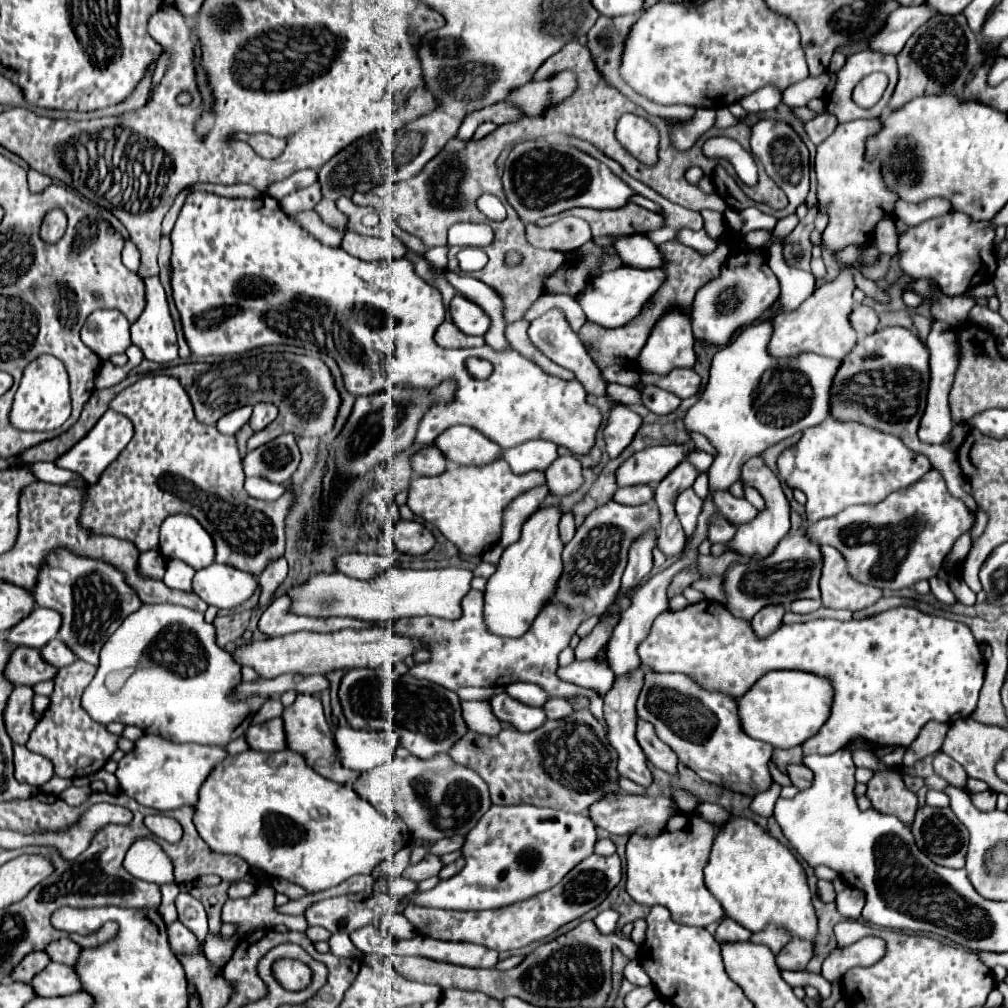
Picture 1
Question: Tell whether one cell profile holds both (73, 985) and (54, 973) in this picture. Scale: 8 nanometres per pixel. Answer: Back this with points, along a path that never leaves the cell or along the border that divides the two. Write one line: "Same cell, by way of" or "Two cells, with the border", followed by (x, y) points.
Same cell, by way of (64, 982)

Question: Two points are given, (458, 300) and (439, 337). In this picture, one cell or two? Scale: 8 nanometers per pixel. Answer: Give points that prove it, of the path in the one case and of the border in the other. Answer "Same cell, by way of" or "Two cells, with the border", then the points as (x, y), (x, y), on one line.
Two cells, with the border (451, 320), (455, 323), (455, 326), (457, 326), (457, 328), (459, 328), (459, 330), (461, 330), (461, 332), (464, 332), (466, 335), (484, 336)

